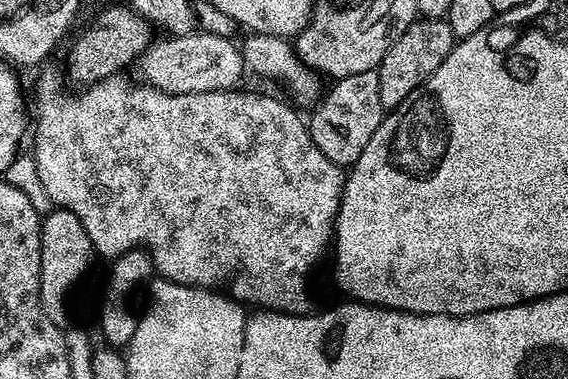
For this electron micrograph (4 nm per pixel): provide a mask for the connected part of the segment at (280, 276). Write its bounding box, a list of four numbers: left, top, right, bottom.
[34,67,345,314]

